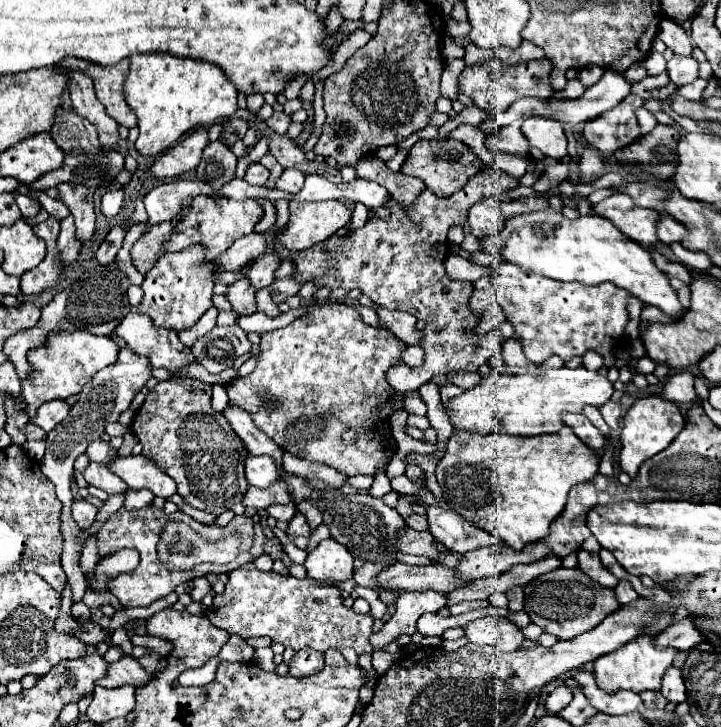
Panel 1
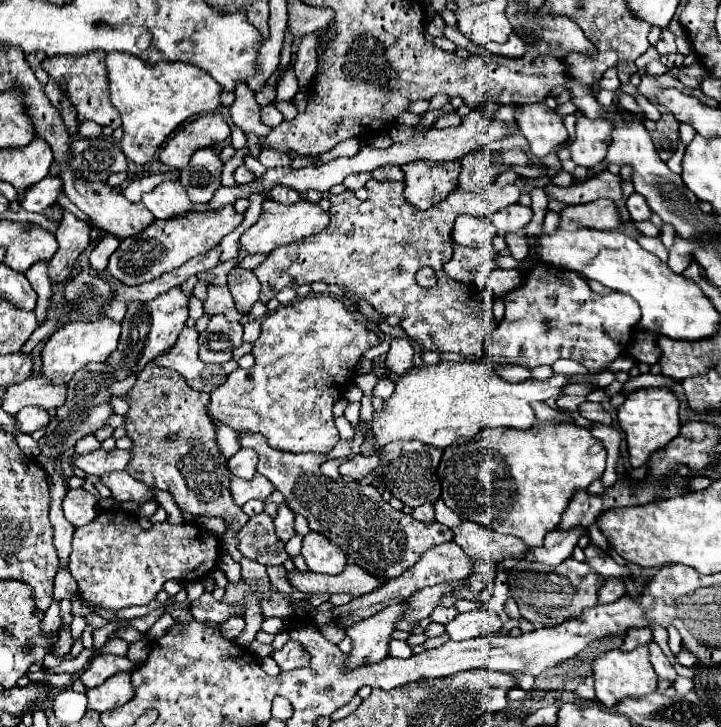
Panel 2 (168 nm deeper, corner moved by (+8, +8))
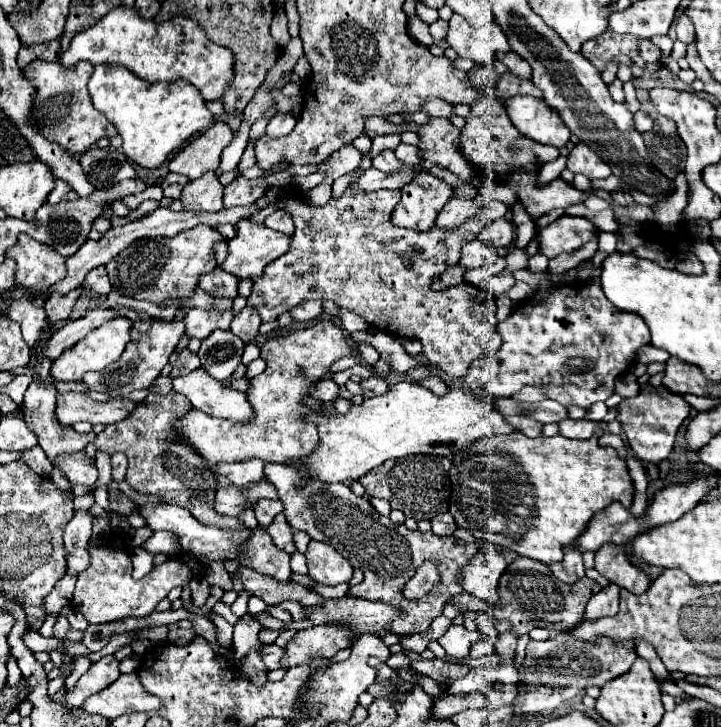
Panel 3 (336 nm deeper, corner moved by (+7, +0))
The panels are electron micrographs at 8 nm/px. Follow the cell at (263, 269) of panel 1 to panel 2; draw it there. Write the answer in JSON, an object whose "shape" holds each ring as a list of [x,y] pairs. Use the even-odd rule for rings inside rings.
{"shape":[[[235,267],[229,271],[229,289],[233,293],[235,299],[235,307],[237,311],[241,311],[243,315],[249,313],[249,309],[259,301],[259,281],[253,275],[253,271]]]}

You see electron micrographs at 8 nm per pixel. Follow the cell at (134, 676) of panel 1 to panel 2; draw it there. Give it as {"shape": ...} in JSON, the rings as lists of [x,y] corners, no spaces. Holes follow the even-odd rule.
{"shape":[[[101,655],[95,657],[83,671],[81,671],[81,681],[87,689],[101,685],[105,679],[113,677],[115,673],[121,671],[133,671],[133,663],[127,657],[119,657],[119,655]]]}

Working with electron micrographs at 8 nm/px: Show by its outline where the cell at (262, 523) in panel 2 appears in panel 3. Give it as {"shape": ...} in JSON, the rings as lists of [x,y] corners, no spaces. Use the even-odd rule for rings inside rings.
{"shape":[[[256,527],[252,529],[250,537],[242,545],[242,557],[238,559],[238,565],[246,565],[262,575],[274,577],[278,581],[290,579],[290,555],[278,549],[272,541],[272,537],[266,533],[266,529]]]}

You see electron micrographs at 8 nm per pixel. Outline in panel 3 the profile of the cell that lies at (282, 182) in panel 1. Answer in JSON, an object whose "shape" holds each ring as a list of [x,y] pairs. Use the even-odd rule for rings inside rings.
{"shape":[[[276,209],[272,215],[266,217],[264,221],[270,229],[276,229],[276,231],[282,231],[286,235],[292,235],[294,233],[294,223],[292,223],[292,217],[284,211],[284,209]]]}

